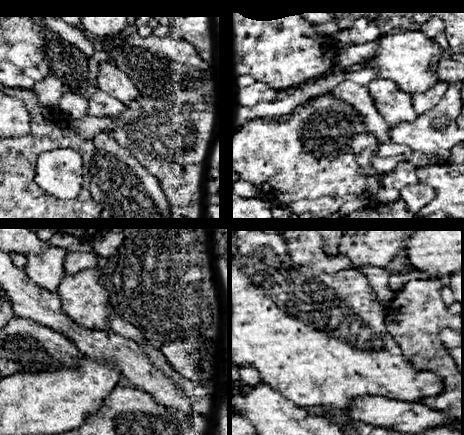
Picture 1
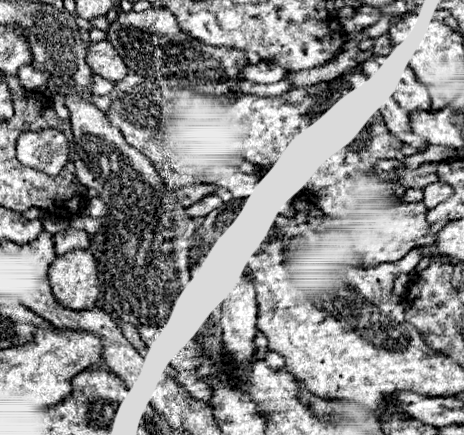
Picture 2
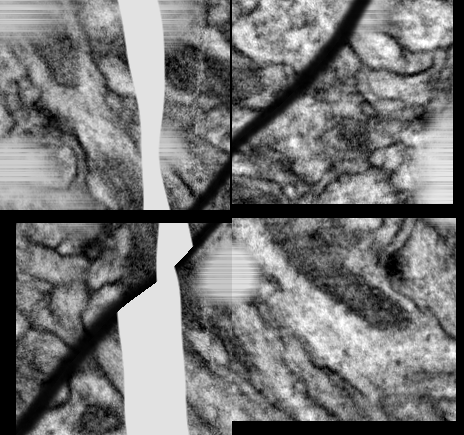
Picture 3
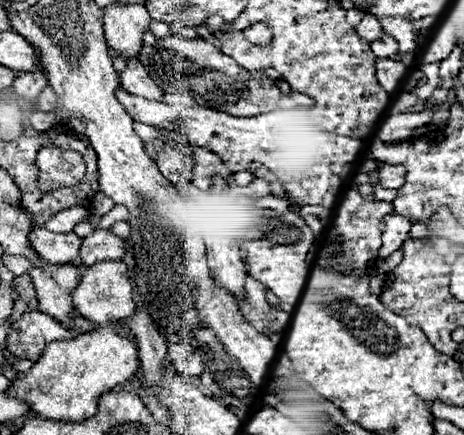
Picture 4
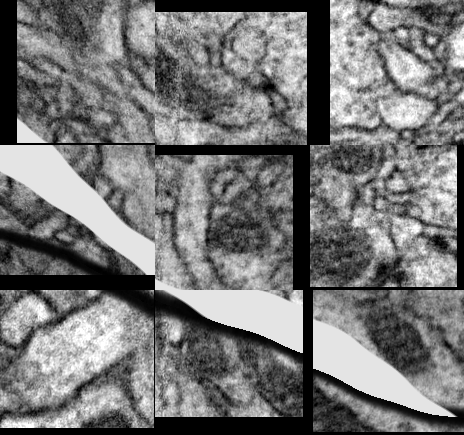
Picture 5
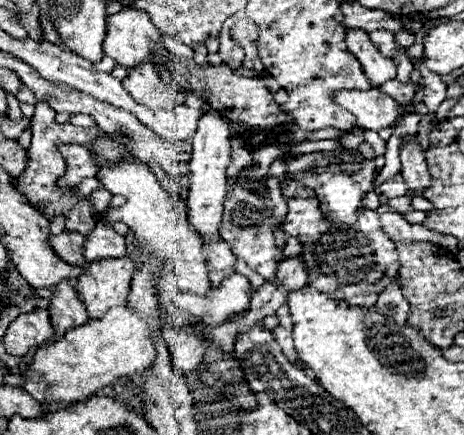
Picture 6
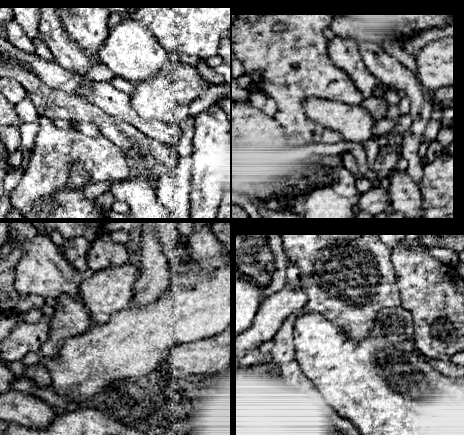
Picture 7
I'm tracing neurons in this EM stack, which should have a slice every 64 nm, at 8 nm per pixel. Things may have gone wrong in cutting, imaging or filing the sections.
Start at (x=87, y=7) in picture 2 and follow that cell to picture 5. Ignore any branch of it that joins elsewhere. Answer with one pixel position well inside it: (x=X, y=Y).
(x=146, y=26)

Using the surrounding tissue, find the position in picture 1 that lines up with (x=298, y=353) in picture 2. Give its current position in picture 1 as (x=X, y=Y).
(x=272, y=360)

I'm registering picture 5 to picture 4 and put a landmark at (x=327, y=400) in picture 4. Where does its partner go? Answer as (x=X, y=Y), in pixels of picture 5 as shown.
(x=337, y=408)

